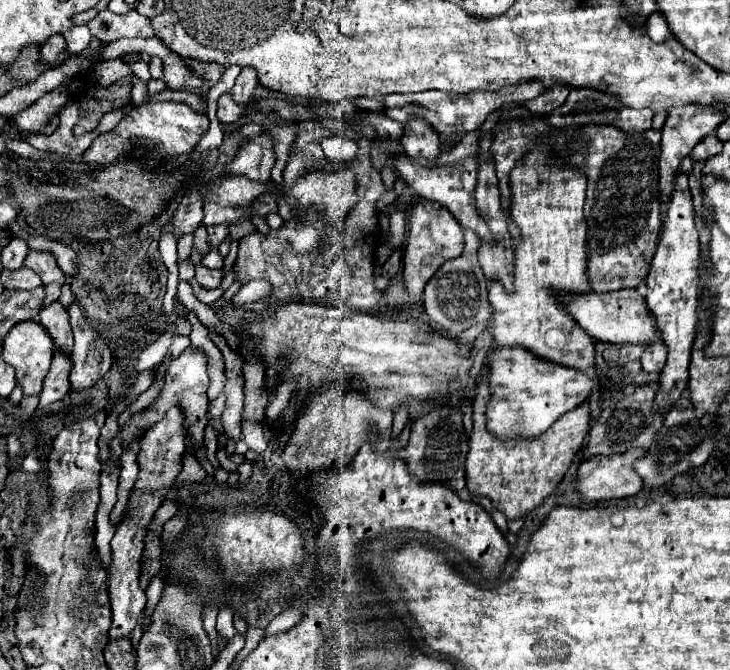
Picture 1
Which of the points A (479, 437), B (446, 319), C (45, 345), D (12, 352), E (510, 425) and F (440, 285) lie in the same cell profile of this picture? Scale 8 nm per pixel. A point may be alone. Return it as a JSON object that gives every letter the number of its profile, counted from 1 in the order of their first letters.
{"A":1,"B":2,"C":3,"D":3,"E":4,"F":2}

